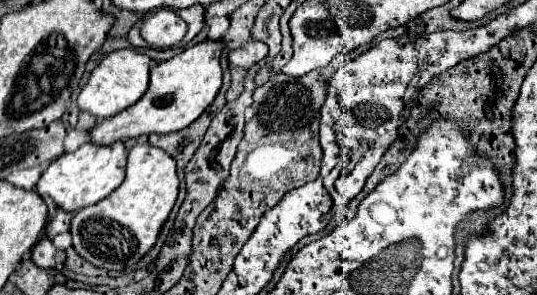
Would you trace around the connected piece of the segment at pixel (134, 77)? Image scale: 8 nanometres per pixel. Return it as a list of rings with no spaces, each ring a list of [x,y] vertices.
[[[132,48],[126,50],[114,50],[110,52],[90,74],[88,84],[78,94],[78,106],[80,110],[86,110],[94,114],[96,118],[108,118],[114,116],[134,102],[142,98],[142,94],[148,90],[148,72],[152,68],[152,60],[146,54],[140,54]]]

